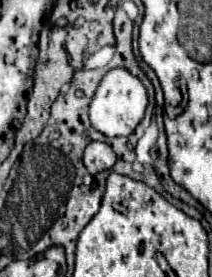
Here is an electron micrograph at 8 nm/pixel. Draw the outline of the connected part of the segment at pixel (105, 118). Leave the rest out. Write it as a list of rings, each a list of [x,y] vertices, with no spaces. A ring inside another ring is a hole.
[[[114,68],[102,78],[90,102],[90,124],[104,136],[130,136],[138,126],[138,122],[144,118],[146,106],[148,106],[148,96],[144,84],[128,70]]]

